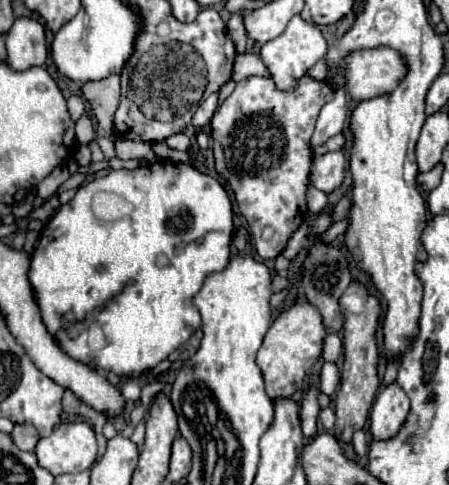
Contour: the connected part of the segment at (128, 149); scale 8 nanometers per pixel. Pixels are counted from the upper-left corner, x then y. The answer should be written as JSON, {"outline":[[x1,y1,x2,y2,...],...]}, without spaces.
{"outline":[[119,139,115,143,115,149,117,149,119,159,141,159,141,157,151,155,151,143,143,143,143,141]]}

